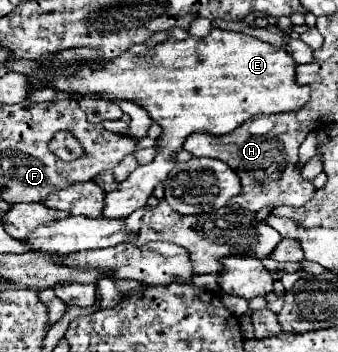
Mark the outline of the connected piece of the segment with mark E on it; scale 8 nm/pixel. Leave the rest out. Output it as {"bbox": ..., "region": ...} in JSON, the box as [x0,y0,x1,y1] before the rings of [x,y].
{"bbox":[27,28,309,150],"region":[[[213,28],[209,36],[195,38],[189,36],[187,40],[169,38],[167,42],[153,48],[147,54],[131,54],[123,52],[121,56],[99,62],[101,68],[91,70],[91,50],[89,48],[75,48],[65,50],[61,54],[49,56],[47,60],[37,60],[37,68],[27,74],[29,90],[53,88],[55,92],[67,92],[71,96],[95,96],[101,100],[129,100],[141,106],[153,122],[163,128],[163,136],[157,140],[161,150],[181,150],[183,142],[193,132],[209,132],[215,136],[229,134],[243,122],[259,114],[279,114],[279,112],[293,112],[305,106],[309,100],[309,86],[299,86],[295,82],[295,60],[283,50],[273,48],[267,42],[261,42],[249,34],[241,32],[227,32]]]}

